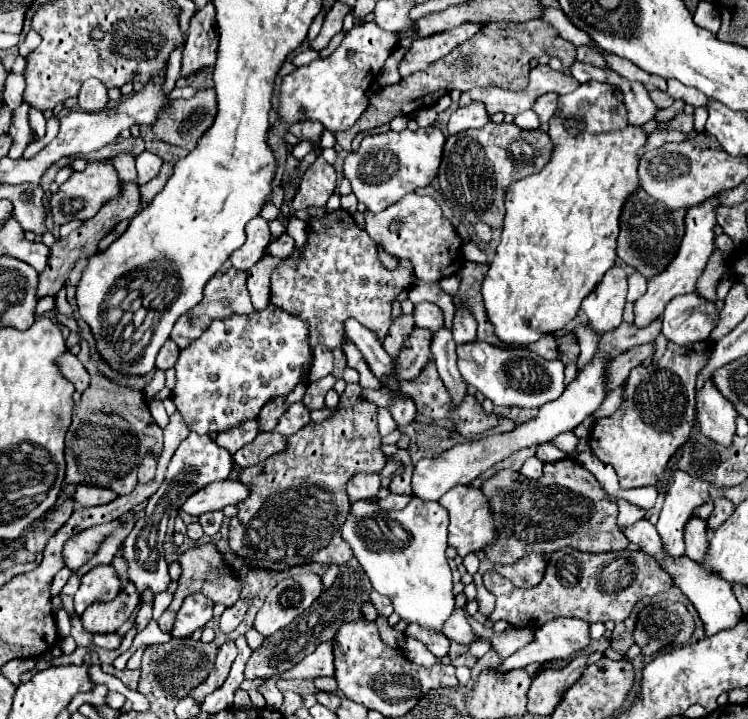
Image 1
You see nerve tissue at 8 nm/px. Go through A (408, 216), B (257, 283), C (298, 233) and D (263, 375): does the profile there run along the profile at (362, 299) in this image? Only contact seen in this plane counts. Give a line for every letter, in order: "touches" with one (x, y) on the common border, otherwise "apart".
A: touches (410, 264)
B: touches (270, 281)
C: touches (307, 238)
D: touches (298, 318)

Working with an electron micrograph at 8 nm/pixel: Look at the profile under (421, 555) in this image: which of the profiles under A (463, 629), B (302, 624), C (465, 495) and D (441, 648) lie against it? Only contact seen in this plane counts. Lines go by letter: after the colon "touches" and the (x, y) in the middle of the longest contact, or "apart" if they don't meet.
A: touches (447, 620)
B: touches (365, 571)
C: touches (448, 521)
D: touches (425, 628)

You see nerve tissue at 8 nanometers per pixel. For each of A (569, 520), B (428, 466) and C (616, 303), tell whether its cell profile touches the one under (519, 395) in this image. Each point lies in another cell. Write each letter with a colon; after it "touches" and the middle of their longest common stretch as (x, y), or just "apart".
A: apart
B: touches (553, 399)
C: apart

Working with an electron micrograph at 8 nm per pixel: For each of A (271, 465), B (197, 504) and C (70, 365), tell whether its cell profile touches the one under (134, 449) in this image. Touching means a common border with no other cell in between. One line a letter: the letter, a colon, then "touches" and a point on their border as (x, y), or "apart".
A: apart
B: apart
C: touches (85, 369)

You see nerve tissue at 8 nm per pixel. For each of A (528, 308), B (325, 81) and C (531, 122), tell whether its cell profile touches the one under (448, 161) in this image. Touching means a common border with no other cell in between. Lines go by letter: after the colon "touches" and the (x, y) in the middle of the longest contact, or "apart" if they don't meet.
A: touches (525, 177)
B: apart
C: touches (523, 128)

